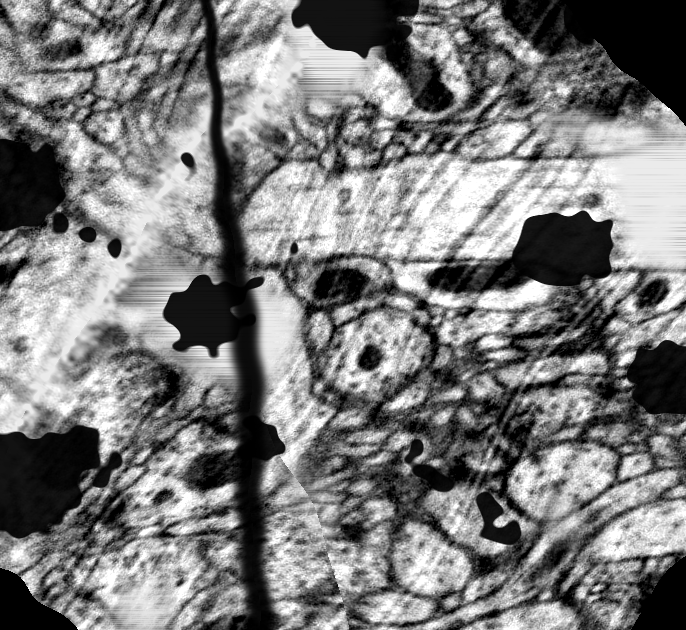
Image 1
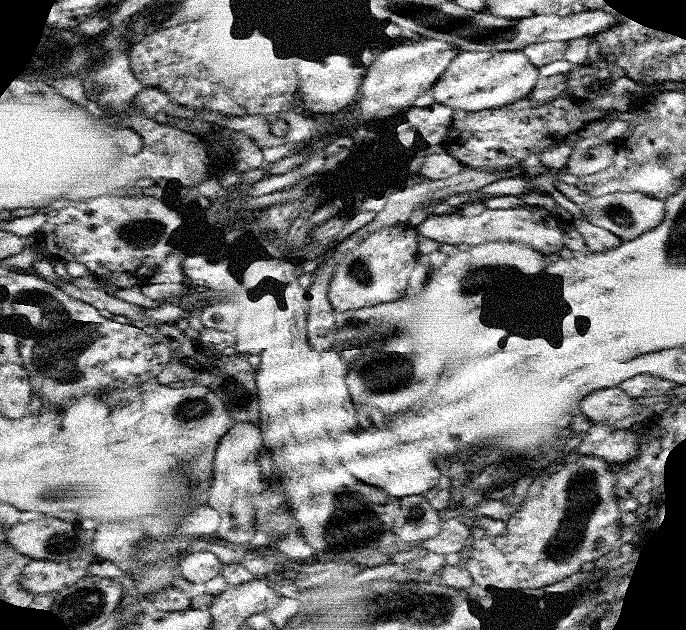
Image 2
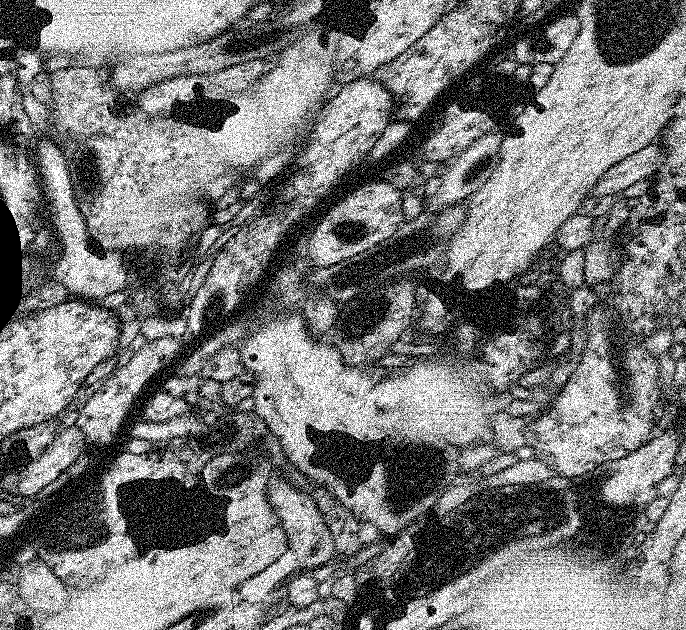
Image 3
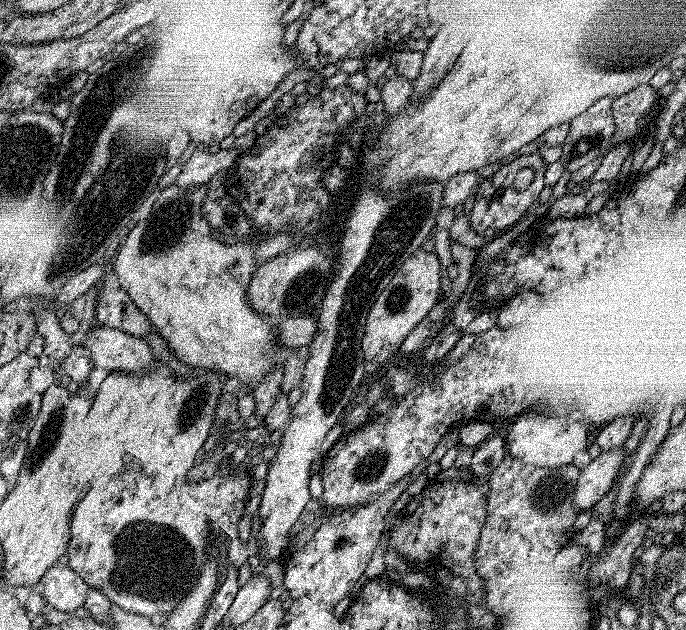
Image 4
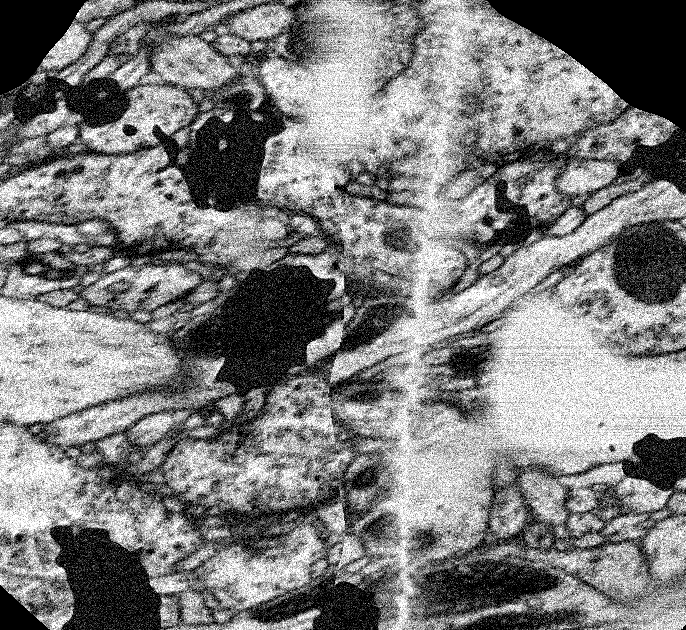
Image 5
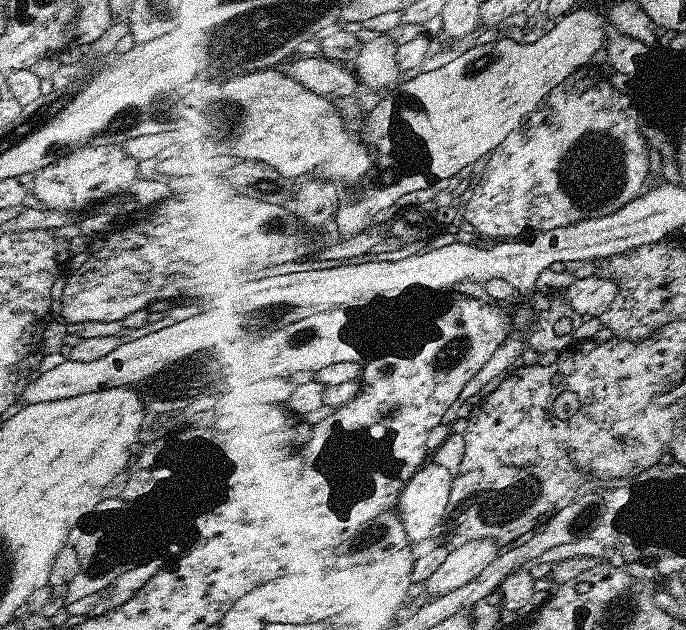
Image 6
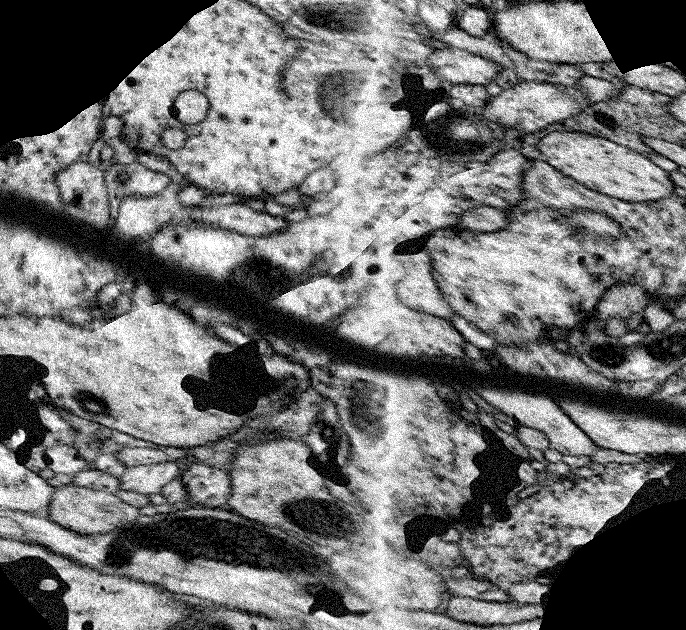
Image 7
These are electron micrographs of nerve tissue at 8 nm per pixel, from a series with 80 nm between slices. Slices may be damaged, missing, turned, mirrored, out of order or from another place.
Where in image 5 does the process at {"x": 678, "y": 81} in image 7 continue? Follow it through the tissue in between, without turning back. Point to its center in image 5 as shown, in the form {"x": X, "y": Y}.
{"x": 109, "y": 6}

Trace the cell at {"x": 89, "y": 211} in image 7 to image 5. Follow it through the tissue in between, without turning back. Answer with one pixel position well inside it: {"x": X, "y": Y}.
{"x": 579, "y": 177}

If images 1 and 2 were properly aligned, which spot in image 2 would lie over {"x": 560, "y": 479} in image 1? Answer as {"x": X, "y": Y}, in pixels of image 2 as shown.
{"x": 484, "y": 81}

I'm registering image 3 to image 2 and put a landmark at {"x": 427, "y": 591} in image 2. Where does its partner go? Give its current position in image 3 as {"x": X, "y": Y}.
{"x": 518, "y": 499}

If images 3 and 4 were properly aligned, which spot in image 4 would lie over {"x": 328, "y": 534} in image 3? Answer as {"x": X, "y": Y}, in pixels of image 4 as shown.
{"x": 121, "y": 331}

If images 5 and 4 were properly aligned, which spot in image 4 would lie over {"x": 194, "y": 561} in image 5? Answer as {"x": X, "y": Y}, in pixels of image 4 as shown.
{"x": 281, "y": 53}

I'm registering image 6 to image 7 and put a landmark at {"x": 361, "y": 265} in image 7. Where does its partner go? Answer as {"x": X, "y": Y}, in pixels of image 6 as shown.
{"x": 382, "y": 383}

